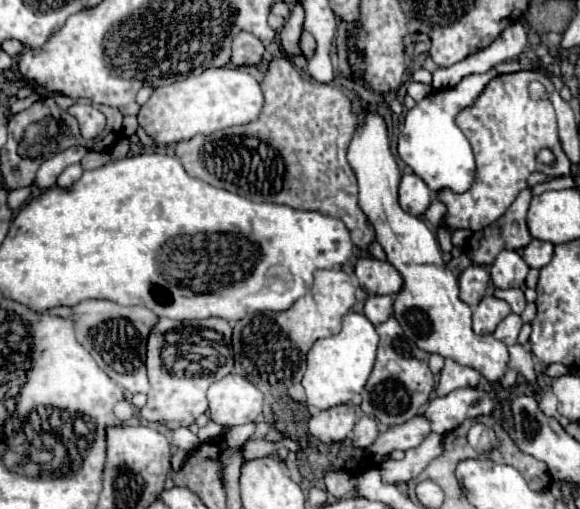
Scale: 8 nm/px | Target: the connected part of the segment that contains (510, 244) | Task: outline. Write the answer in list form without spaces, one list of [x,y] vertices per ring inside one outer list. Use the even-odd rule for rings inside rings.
[[[529,188],[523,190],[511,208],[491,226],[481,228],[471,234],[465,244],[465,254],[475,264],[489,266],[501,250],[519,250],[531,242],[531,234],[527,230],[527,208],[531,202]]]

